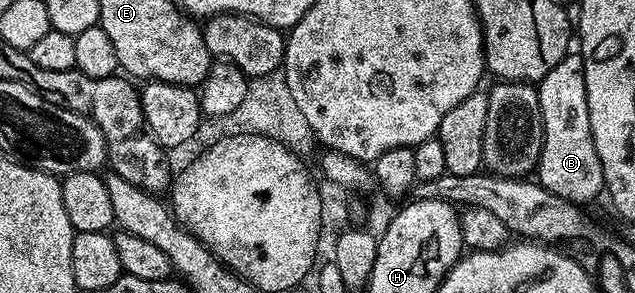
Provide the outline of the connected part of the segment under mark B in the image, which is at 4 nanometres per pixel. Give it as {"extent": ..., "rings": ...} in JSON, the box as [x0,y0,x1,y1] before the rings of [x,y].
{"extent":[534,51,606,207],"rings":[[[570,51],[558,63],[558,67],[550,67],[550,71],[546,71],[546,75],[538,82],[536,91],[538,95],[538,103],[540,104],[540,114],[542,115],[542,123],[544,124],[544,138],[542,139],[542,149],[540,151],[540,162],[536,164],[534,170],[535,176],[538,178],[542,187],[546,187],[546,191],[550,191],[554,195],[558,195],[562,199],[574,202],[575,205],[581,207],[587,206],[587,201],[592,201],[596,196],[605,192],[606,186],[604,183],[604,176],[602,175],[602,163],[598,159],[598,151],[594,147],[594,139],[590,131],[590,107],[586,99],[586,79],[584,78],[584,58],[580,56],[579,52]]]}

